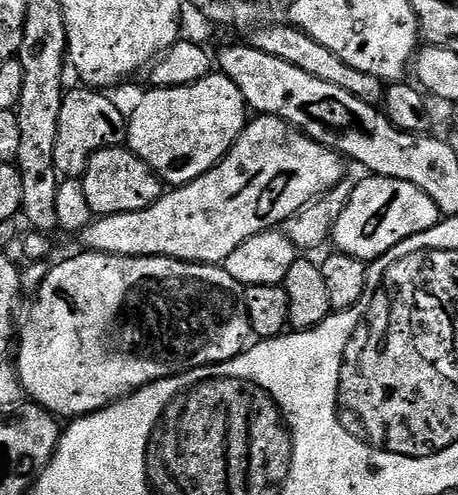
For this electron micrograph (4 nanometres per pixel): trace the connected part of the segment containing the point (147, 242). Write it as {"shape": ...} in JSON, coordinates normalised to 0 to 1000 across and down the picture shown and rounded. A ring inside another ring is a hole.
{"shape":[[[572,230],[544,244],[498,313],[467,339],[459,339],[459,347],[402,376],[382,378],[373,388],[352,390],[349,402],[317,424],[212,438],[172,467],[170,481],[183,487],[186,507],[212,513],[264,513],[271,521],[386,521],[393,529],[489,533],[511,501],[574,465],[609,459],[670,408],[683,408],[701,392],[753,366],[751,335],[753,321],[731,303],[670,279],[659,265],[614,238]]]}

